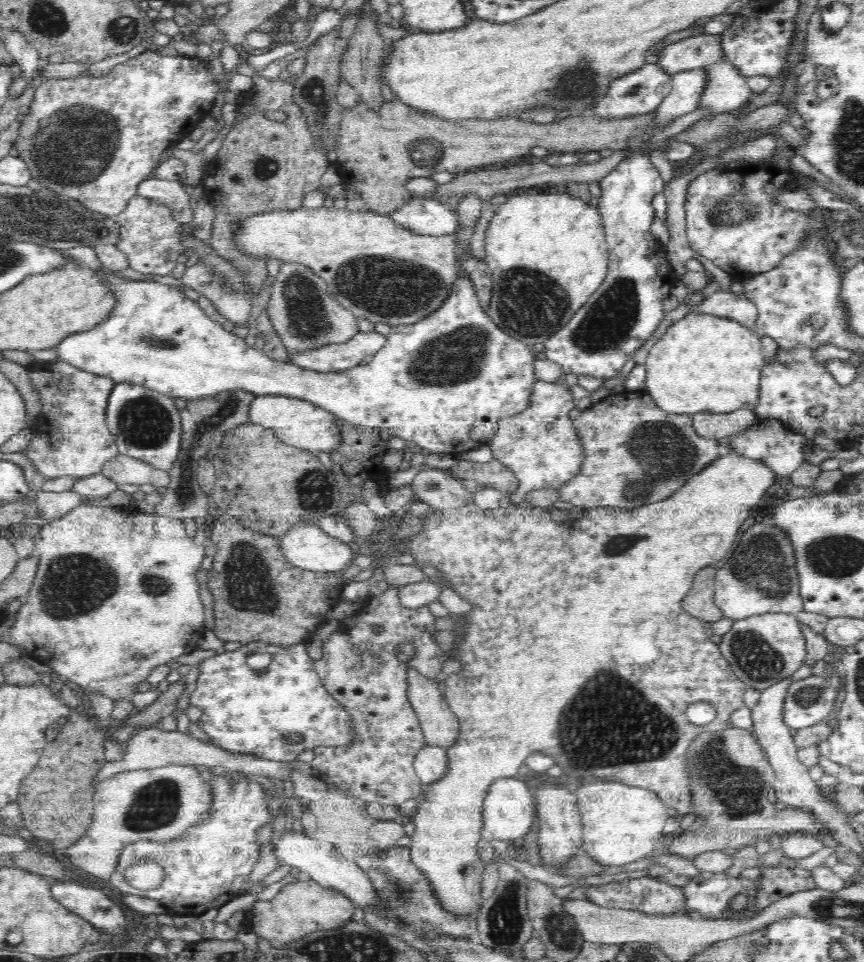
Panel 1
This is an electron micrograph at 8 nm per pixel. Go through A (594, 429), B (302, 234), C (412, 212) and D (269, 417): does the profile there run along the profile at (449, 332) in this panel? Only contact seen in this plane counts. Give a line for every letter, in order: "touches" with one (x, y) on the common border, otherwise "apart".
A: apart
B: touches (450, 288)
C: touches (457, 221)
D: touches (301, 399)

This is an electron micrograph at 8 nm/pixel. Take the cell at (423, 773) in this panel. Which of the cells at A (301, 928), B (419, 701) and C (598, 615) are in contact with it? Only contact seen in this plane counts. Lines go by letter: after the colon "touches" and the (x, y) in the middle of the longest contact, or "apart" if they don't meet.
A: apart
B: touches (436, 745)
C: touches (443, 773)

